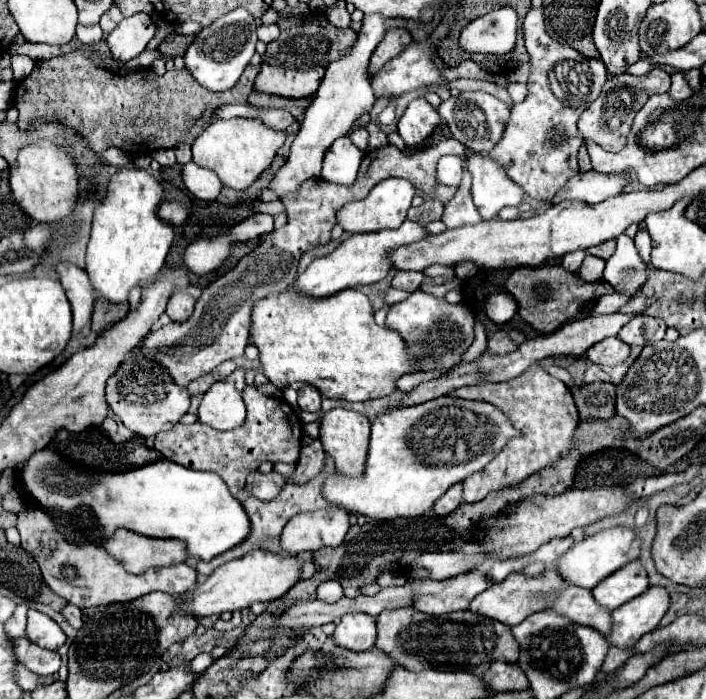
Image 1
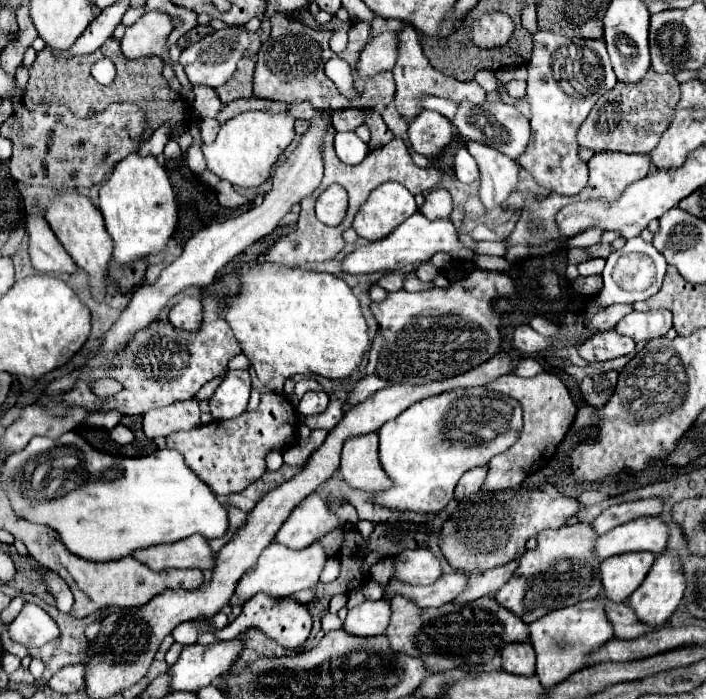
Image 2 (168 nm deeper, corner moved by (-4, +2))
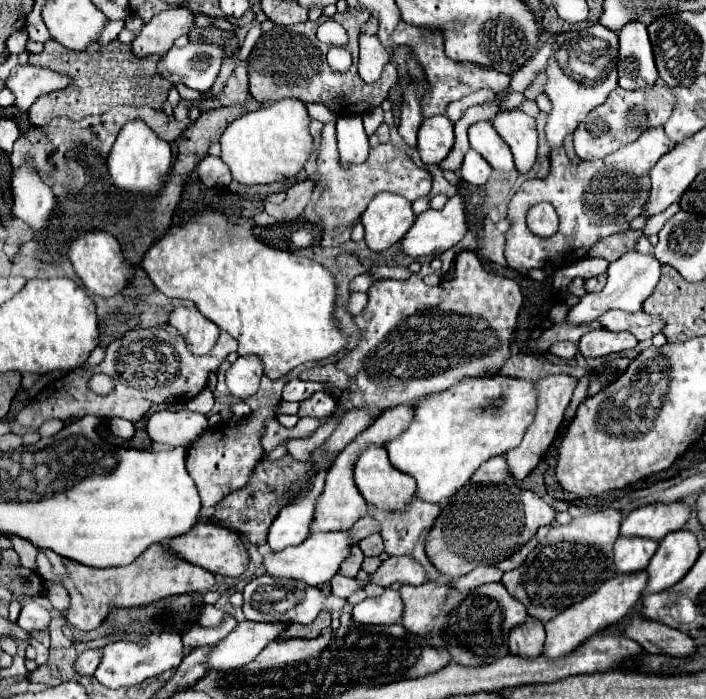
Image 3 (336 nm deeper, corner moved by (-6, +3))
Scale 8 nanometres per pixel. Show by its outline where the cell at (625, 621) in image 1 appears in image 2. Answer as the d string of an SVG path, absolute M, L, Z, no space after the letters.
M661 551L651 567L651 571L647 573L645 581L637 587L637 591L633 591L633 595L629 597L631 599L631 607L633 611L637 613L639 621L645 623L645 625L655 625L655 627L661 627L669 621L669 617L677 611L681 599L683 599L683 593L685 593L685 573L683 573L683 567L681 567L681 561L679 561L679 555L675 551Z

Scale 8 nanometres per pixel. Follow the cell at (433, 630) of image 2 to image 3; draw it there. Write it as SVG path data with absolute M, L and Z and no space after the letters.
M429 580L421 586L401 586L399 594L405 604L403 618L401 618L401 624L405 626L405 630L425 638L433 648L447 650L451 660L461 666L485 666L503 658L505 654L509 654L509 648L505 646L509 642L509 632L515 626L521 626L527 622L525 606L513 596L509 596L509 592L505 592L501 584L483 584L473 592L453 592L453 588Z

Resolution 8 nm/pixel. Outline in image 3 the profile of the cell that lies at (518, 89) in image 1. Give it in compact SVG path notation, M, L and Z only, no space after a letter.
M401 22L401 28L393 34L395 38L395 44L397 46L411 46L415 50L415 56L417 60L421 62L421 66L425 68L427 72L427 78L431 82L431 90L425 94L425 100L421 100L421 106L423 106L423 112L425 112L425 118L433 116L433 114L443 114L445 112L445 106L453 100L459 100L461 96L467 96L475 90L481 90L481 88L491 88L493 92L505 92L509 90L509 84L511 84L511 76L507 74L501 74L497 70L485 70L485 68L471 68L467 64L461 64L461 62L453 62L445 56L443 52L443 40L441 40L441 34L439 32L429 32L429 30L421 30L417 26L411 26L411 24L405 24Z

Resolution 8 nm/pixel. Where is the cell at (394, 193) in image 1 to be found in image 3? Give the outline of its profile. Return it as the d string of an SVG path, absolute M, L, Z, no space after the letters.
M379 192L373 196L361 216L361 224L365 226L365 242L375 252L397 244L413 222L415 214L411 202L393 192Z

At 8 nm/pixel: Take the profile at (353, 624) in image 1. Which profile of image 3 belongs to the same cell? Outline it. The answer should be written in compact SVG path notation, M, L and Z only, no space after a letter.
M385 590L377 598L365 598L353 608L357 624L393 624L403 614L403 602L395 590Z

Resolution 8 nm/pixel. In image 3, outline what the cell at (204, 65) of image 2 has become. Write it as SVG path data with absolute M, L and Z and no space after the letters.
M187 44L183 48L177 48L173 46L165 58L161 60L159 64L159 72L171 80L171 84L177 84L177 82L183 82L185 86L189 88L195 88L199 92L207 92L213 82L217 80L219 76L219 68L221 68L221 62L223 62L223 50L215 44Z

